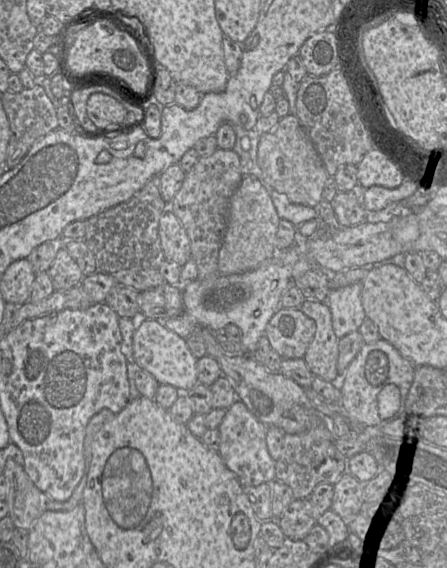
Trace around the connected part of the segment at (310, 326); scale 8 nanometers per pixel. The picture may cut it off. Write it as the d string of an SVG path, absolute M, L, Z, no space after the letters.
M280 308L269 320L265 336L282 359L304 359L316 323L298 308Z

